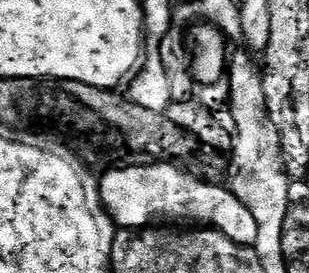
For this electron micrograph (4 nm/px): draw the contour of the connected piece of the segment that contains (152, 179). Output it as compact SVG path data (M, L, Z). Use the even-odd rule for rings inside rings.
M150 163L147 167L126 167L105 171L99 176L100 199L108 210L108 215L120 229L143 229L155 224L156 219L189 219L189 224L203 225L208 229L223 231L230 241L240 243L244 247L252 247L258 241L258 224L254 221L254 213L238 201L236 194L227 186L210 184L196 178L185 168L174 163Z

